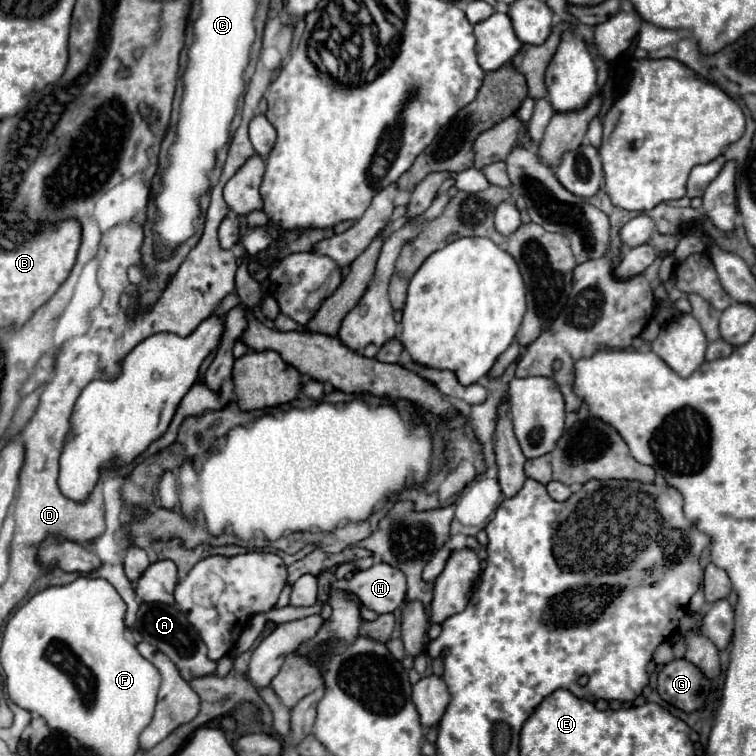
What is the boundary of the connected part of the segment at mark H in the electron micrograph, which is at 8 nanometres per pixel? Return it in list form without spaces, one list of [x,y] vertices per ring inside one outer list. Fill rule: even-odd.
[[[376,563],[366,571],[358,571],[350,581],[332,581],[331,589],[352,591],[362,605],[374,613],[392,613],[406,597],[406,577],[388,563]]]

